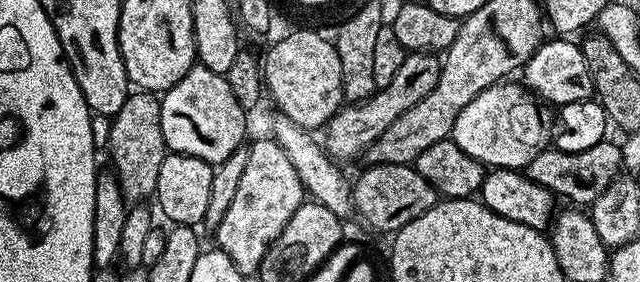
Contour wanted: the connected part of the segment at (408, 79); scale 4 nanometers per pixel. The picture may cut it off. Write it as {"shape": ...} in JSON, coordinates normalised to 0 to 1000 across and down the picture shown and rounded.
{"shape":[[[644,184],[631,206],[631,234],[614,270],[613,291],[594,319],[594,333],[578,340],[573,355],[542,365],[528,387],[528,397],[506,457],[506,525],[523,571],[547,567],[552,553],[564,557],[631,390],[644,390],[656,348],[663,348],[681,305],[691,245],[689,209],[675,184]]]}

